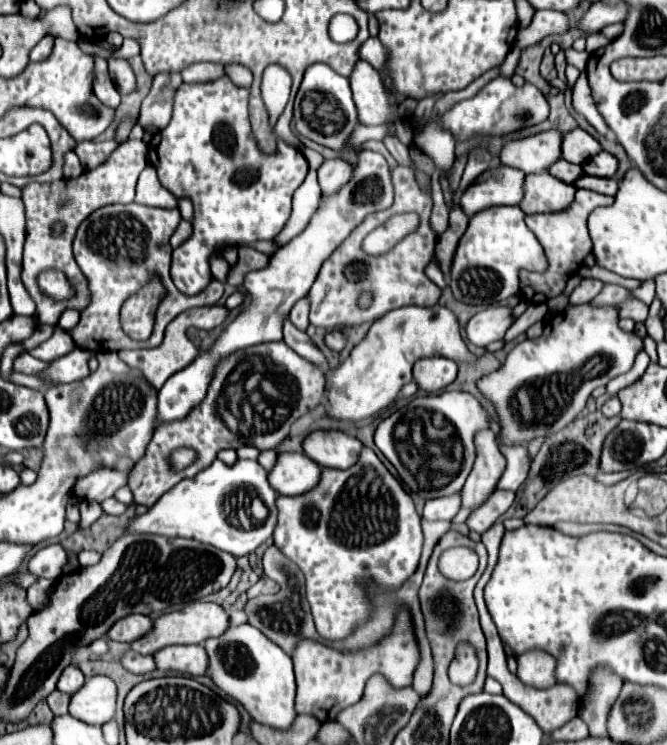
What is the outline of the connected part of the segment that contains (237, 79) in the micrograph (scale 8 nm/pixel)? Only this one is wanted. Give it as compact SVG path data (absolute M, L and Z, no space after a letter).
M228 65L226 67L226 75L238 87L250 87L250 83L252 83L252 73L242 65Z

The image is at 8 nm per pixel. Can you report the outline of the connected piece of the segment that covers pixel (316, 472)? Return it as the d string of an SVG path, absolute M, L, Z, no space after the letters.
M278 453L278 459L268 473L268 483L280 495L300 495L316 487L320 473L320 465L304 453Z

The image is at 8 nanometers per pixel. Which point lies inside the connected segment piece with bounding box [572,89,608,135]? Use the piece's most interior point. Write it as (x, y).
(583, 104)

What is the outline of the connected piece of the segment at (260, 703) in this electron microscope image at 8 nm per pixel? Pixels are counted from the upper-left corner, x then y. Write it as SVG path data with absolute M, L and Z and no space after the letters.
M230 625L220 637L206 639L202 647L208 655L208 675L214 685L238 701L254 721L276 729L288 729L292 725L296 719L296 685L292 659L276 643L268 641L252 625Z

